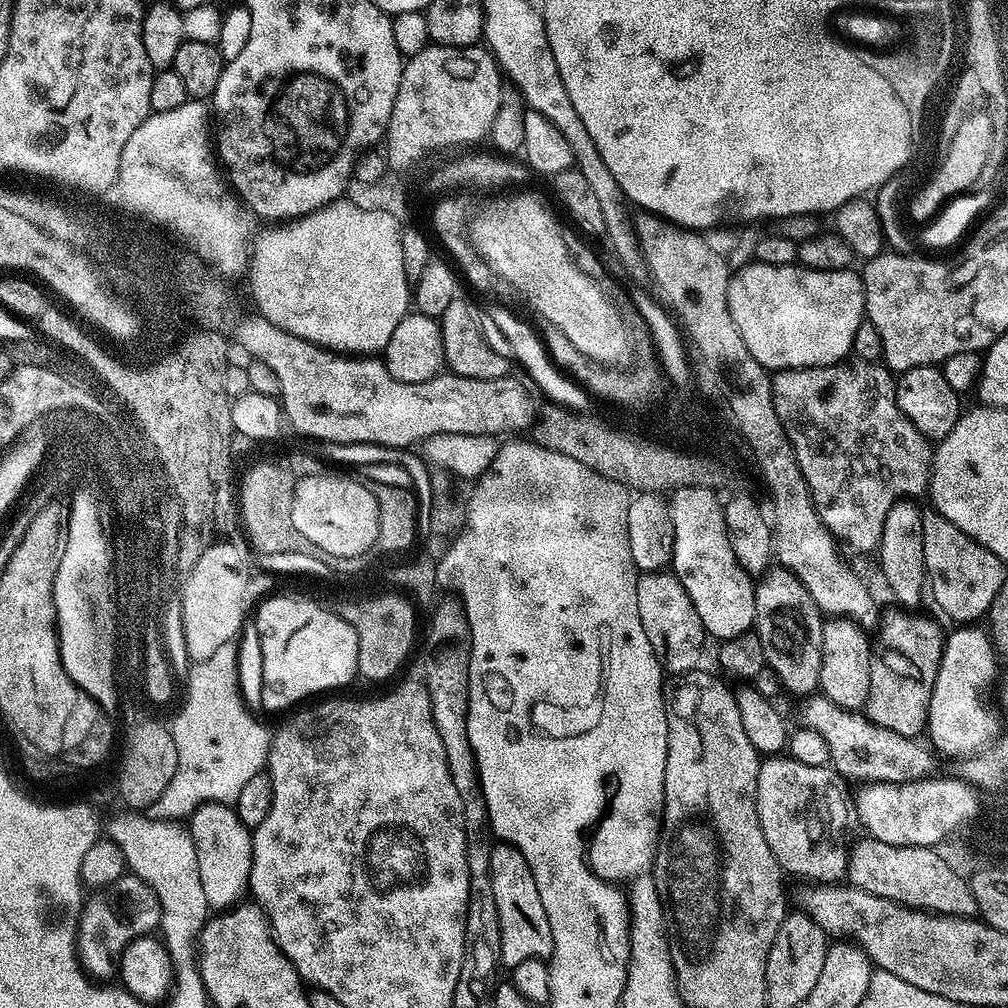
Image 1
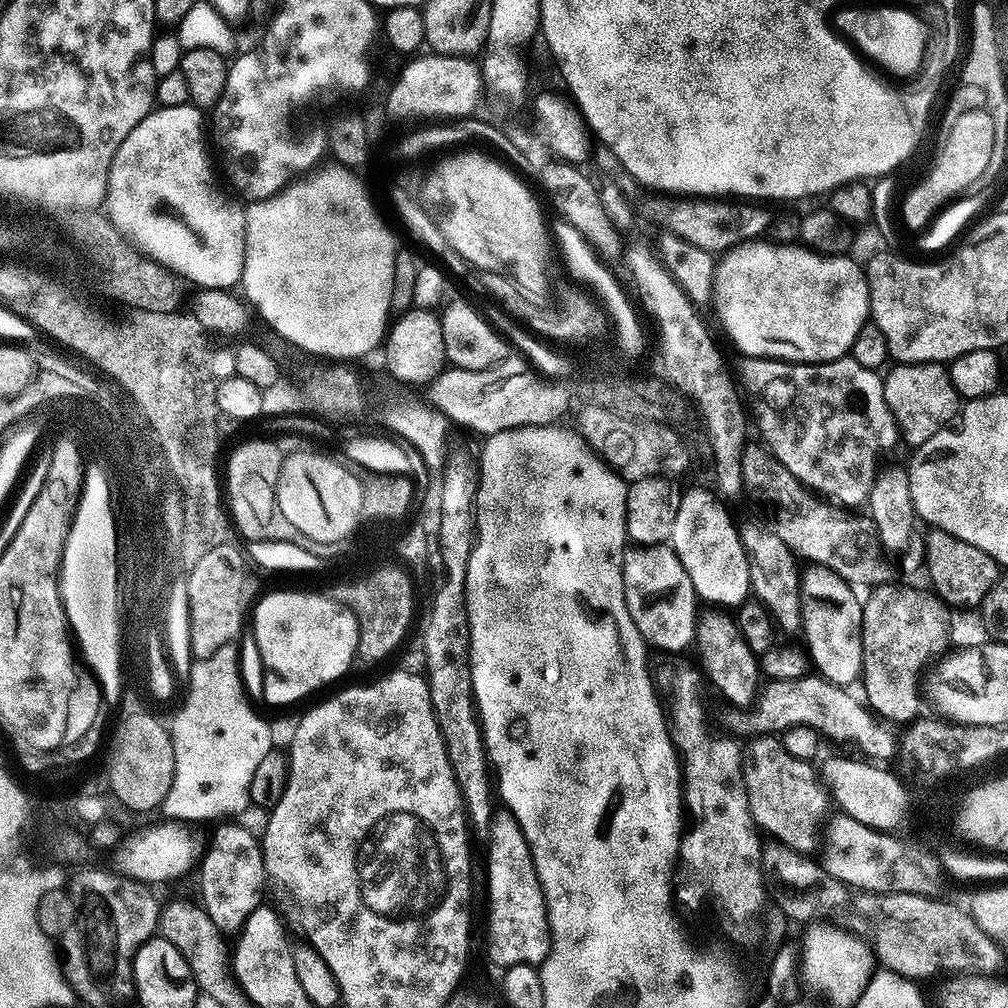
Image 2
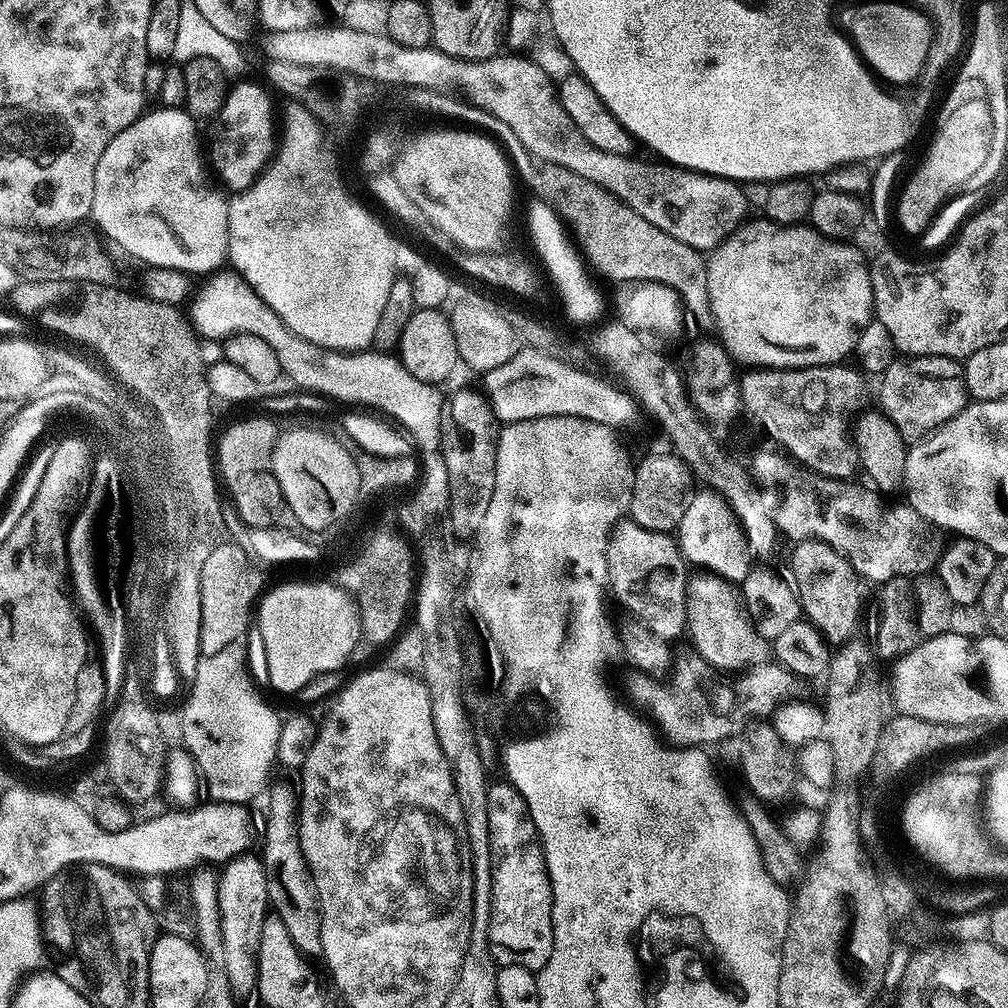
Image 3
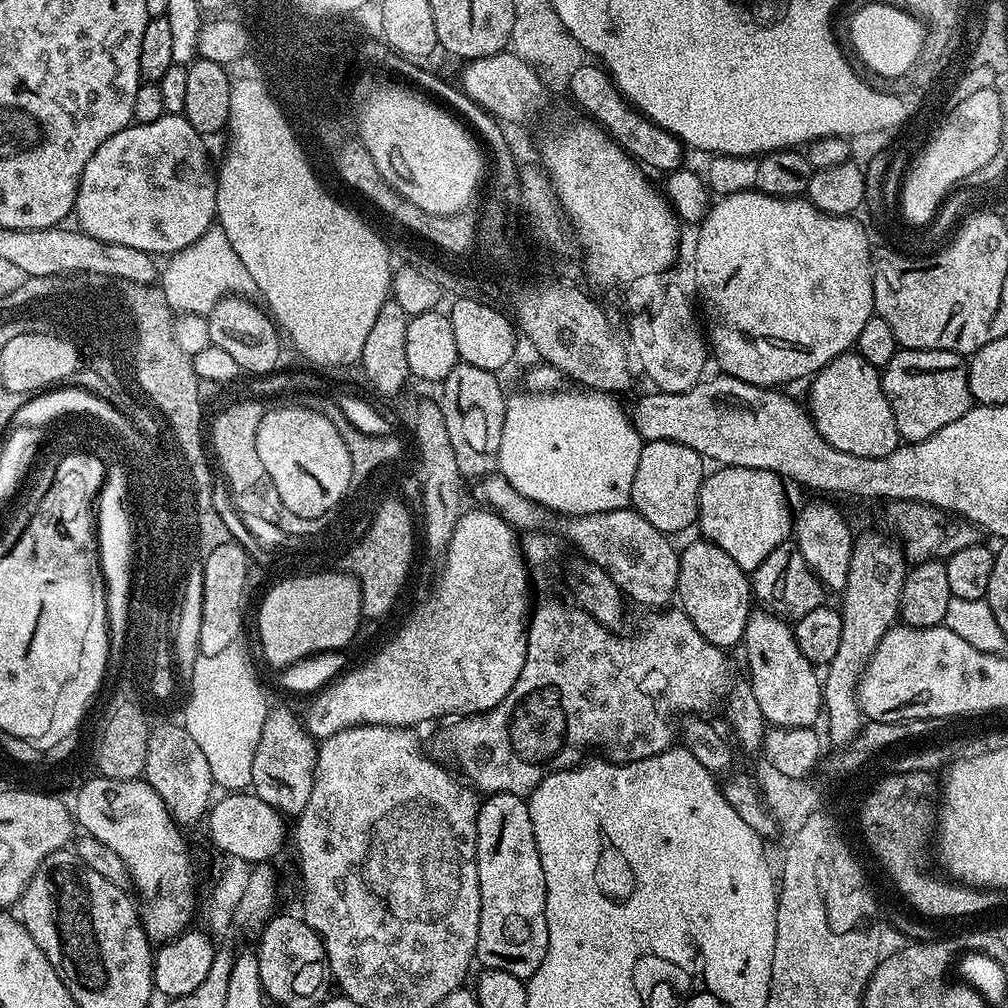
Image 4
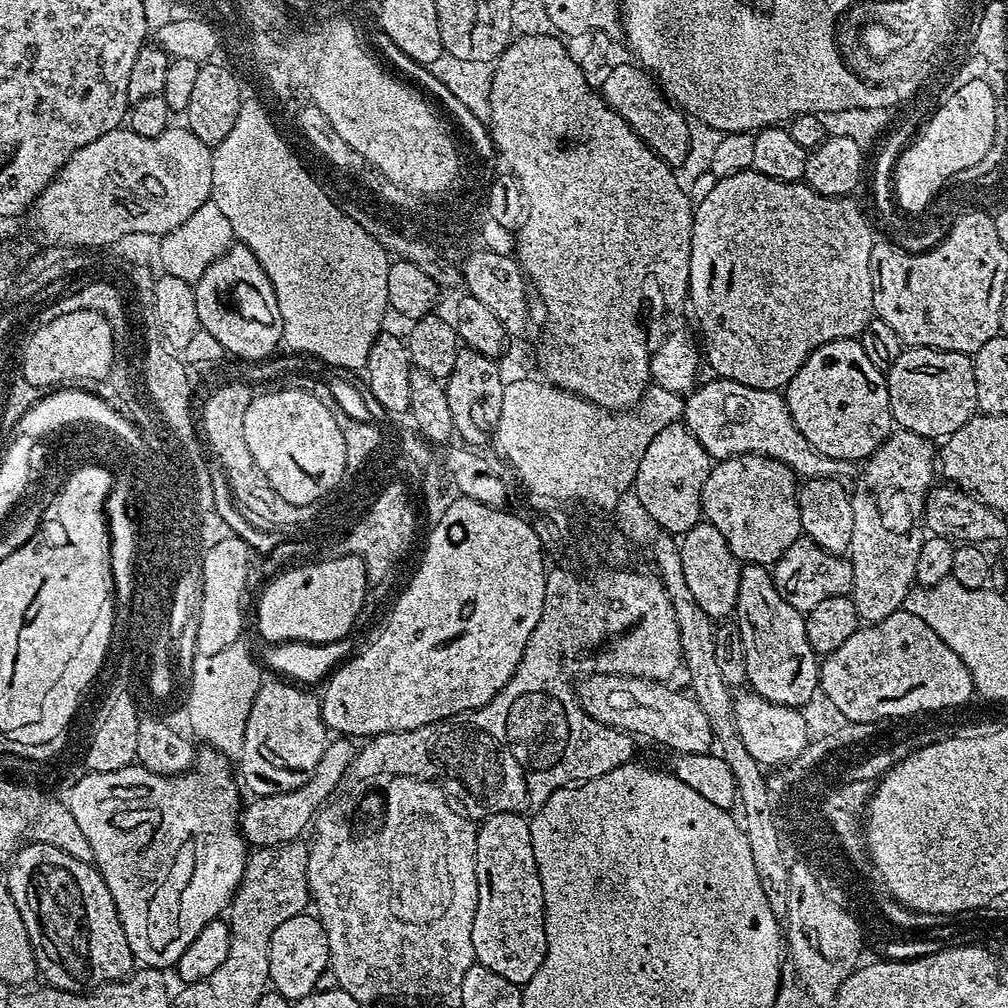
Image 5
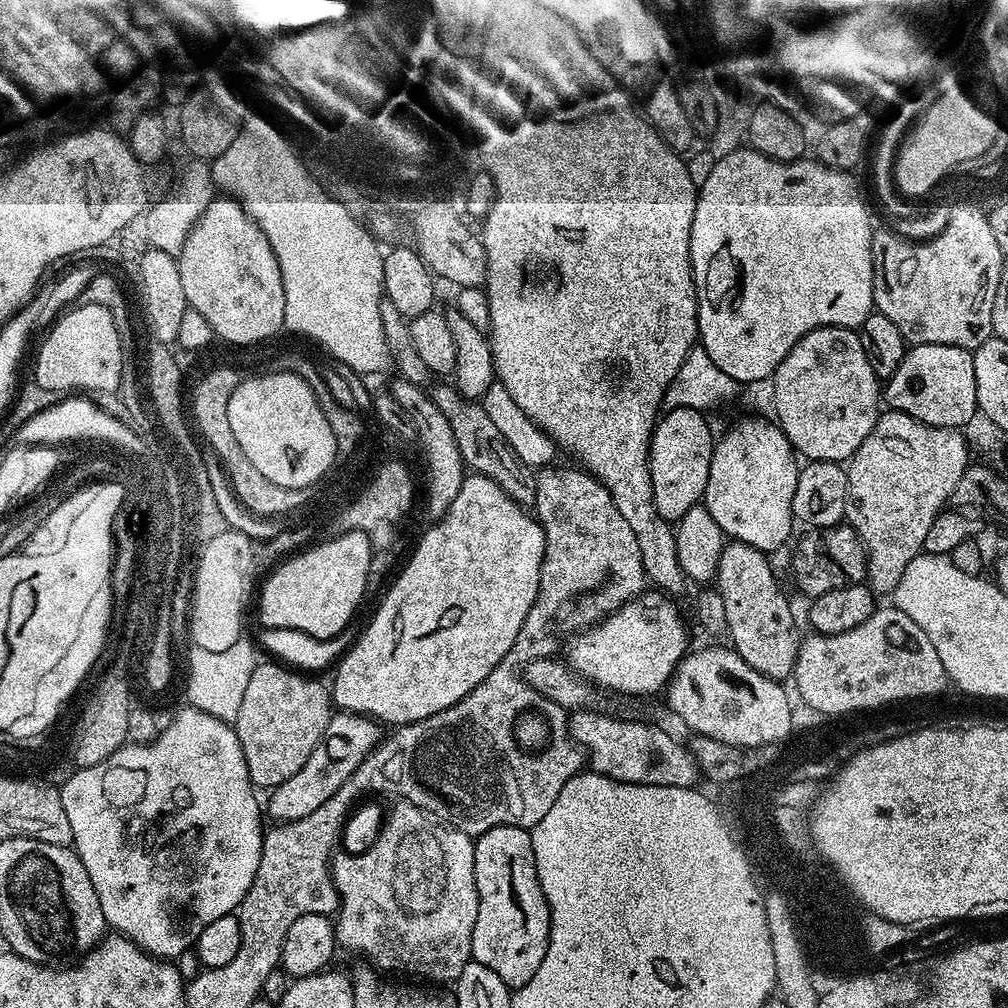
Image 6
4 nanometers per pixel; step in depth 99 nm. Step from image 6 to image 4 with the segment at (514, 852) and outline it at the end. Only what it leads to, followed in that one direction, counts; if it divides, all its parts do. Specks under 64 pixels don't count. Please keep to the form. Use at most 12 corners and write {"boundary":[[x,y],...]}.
{"boundary":[[525,797],[476,813],[477,961],[528,981],[548,949]]}

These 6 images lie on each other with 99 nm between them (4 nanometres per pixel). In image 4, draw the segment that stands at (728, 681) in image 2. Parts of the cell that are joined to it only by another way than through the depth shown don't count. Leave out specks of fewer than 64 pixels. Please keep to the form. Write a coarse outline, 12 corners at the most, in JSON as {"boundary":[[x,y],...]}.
{"boundary":[[697,538],[679,554],[679,607],[706,643],[744,639],[749,573]]}

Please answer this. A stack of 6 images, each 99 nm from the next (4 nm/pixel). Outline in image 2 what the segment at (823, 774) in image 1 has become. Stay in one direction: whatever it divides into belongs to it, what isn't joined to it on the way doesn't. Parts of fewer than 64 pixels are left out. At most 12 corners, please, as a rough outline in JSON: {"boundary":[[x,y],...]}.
{"boundary":[[774,734],[745,743],[753,823],[811,853],[830,796]]}

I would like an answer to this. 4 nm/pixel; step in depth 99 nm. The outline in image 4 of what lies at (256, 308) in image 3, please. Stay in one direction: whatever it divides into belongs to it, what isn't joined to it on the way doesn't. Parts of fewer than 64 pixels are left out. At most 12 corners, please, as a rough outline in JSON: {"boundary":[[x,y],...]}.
{"boundary":[[218,224],[173,253],[160,287],[177,313],[259,295]]}

